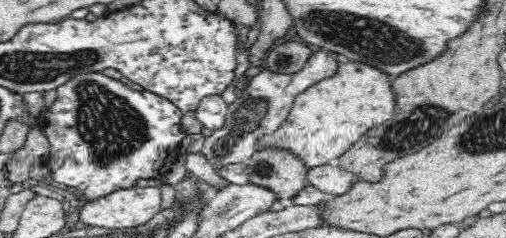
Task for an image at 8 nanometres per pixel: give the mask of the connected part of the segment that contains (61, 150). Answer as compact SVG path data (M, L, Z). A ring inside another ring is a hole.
M100 71L78 72L70 81L56 87L56 99L41 111L38 119L51 145L48 161L51 179L68 189L82 189L83 198L88 200L118 189L130 189L138 179L166 175L180 155L180 141L187 135L182 129L182 112L172 101L145 89L134 90Z

